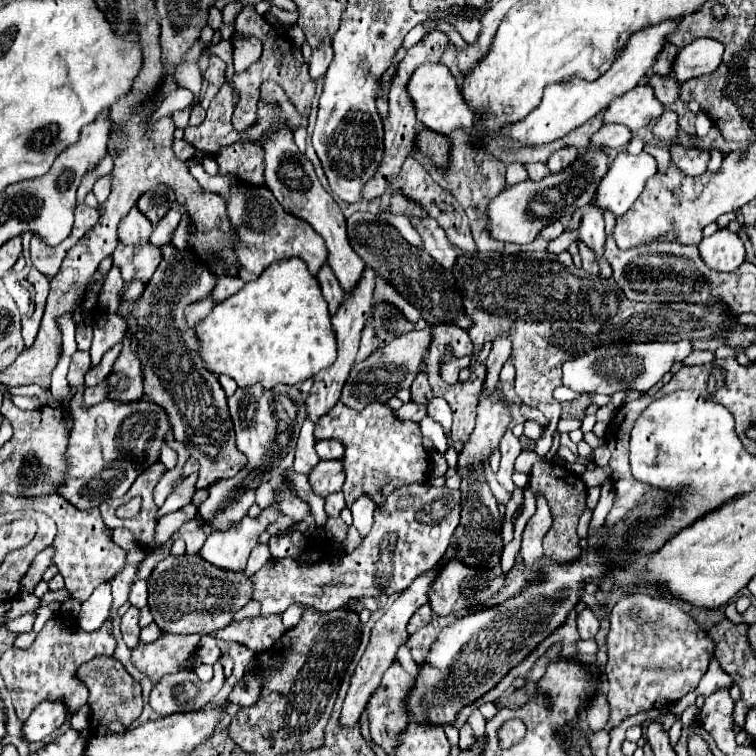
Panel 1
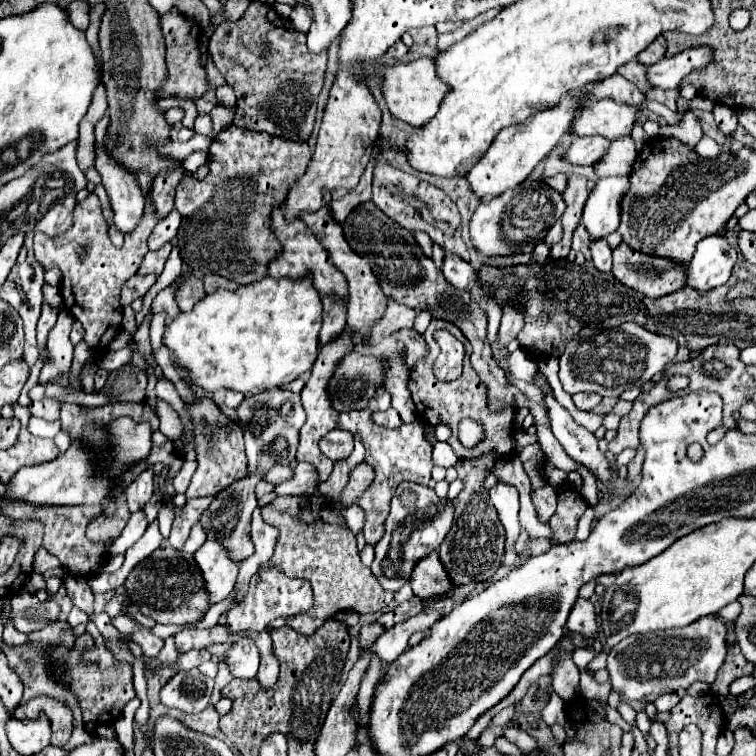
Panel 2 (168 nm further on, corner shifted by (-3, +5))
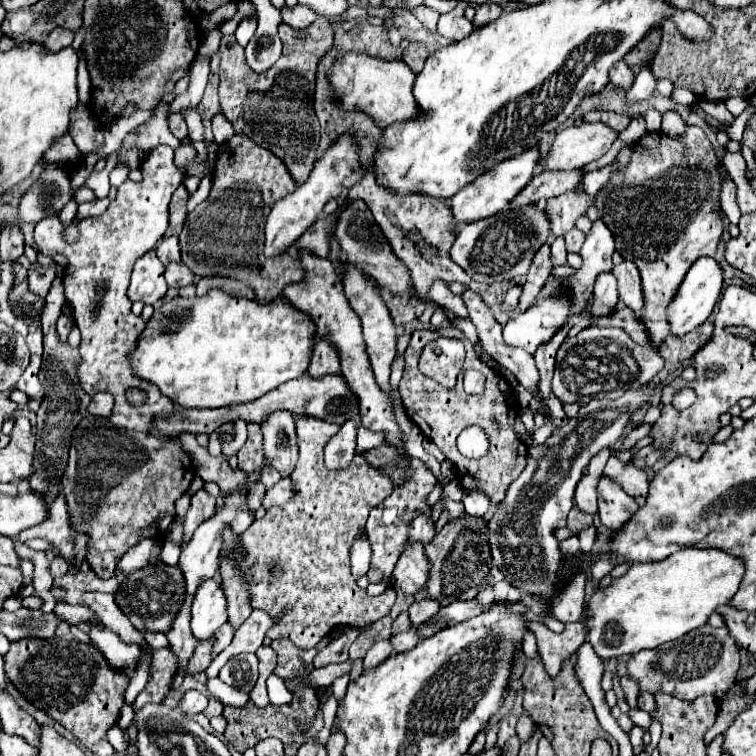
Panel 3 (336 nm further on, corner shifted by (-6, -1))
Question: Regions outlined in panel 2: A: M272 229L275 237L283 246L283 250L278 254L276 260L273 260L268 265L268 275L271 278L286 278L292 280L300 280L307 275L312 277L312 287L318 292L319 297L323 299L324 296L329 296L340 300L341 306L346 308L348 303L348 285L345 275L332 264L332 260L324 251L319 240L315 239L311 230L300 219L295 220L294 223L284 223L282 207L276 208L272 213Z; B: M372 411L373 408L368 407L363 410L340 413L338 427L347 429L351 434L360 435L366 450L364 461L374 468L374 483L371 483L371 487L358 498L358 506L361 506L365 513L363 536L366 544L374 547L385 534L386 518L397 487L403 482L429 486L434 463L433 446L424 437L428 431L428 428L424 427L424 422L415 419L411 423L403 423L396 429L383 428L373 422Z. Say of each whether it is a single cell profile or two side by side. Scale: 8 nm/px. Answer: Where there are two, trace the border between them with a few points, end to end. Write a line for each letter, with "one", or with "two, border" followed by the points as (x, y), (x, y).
A: one
B: one

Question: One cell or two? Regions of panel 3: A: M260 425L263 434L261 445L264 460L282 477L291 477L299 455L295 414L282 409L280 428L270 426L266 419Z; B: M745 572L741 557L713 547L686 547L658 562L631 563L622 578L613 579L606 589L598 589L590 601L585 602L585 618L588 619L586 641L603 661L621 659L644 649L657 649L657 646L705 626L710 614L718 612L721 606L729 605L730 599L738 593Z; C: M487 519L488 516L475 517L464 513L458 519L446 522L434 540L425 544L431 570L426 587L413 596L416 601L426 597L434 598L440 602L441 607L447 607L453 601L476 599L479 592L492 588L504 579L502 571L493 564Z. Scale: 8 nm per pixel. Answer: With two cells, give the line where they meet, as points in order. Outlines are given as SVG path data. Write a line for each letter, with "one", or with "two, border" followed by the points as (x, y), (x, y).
A: one
B: one
C: one

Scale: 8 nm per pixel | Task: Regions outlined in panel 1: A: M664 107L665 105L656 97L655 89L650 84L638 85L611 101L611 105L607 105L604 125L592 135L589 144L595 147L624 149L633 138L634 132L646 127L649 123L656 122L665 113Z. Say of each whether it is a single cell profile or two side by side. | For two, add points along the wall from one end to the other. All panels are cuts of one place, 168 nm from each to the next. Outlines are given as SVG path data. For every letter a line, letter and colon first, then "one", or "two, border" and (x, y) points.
A: two, border (604, 124), (616, 122), (624, 124), (633, 133)

